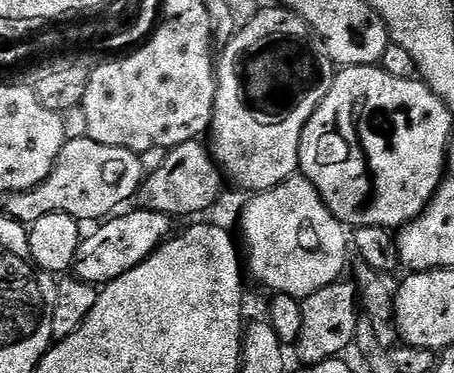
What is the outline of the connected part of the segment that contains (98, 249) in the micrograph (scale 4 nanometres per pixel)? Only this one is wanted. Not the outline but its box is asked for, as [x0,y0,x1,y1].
[73,207,172,286]

